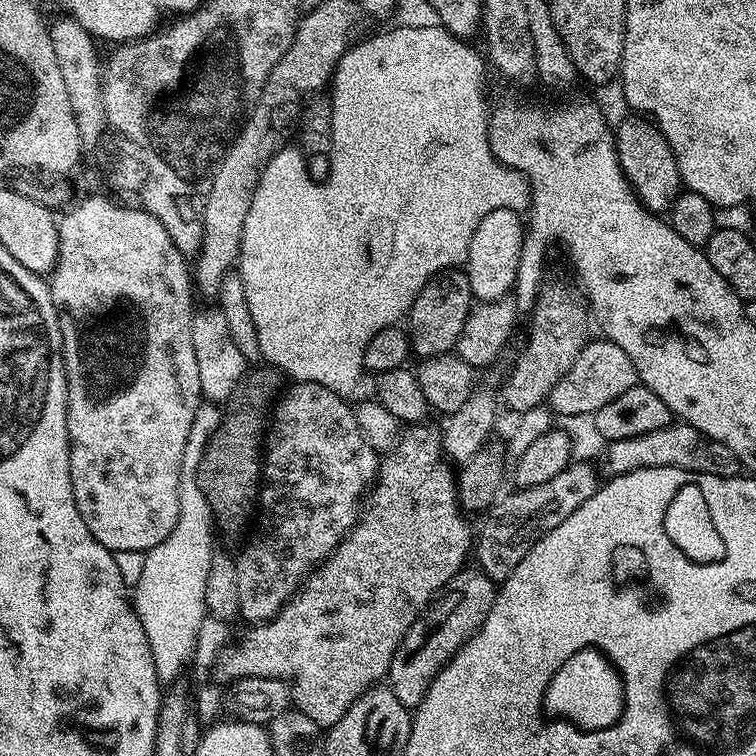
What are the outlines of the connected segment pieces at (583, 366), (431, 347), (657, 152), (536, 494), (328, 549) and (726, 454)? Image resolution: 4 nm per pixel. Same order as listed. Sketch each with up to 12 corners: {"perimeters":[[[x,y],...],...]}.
{"perimeters":[[[589,339],[549,394],[557,417],[594,414],[637,387],[613,340]],[[464,270],[433,276],[406,317],[411,351],[449,355],[472,313]],[[649,119],[615,129],[619,165],[641,204],[665,213],[682,190],[677,160]],[[588,462],[501,495],[474,556],[493,582],[598,487]],[[317,384],[277,399],[239,619],[273,620],[344,541],[381,457]],[[673,422],[602,453],[609,477],[635,468],[735,476],[740,460]]]}

